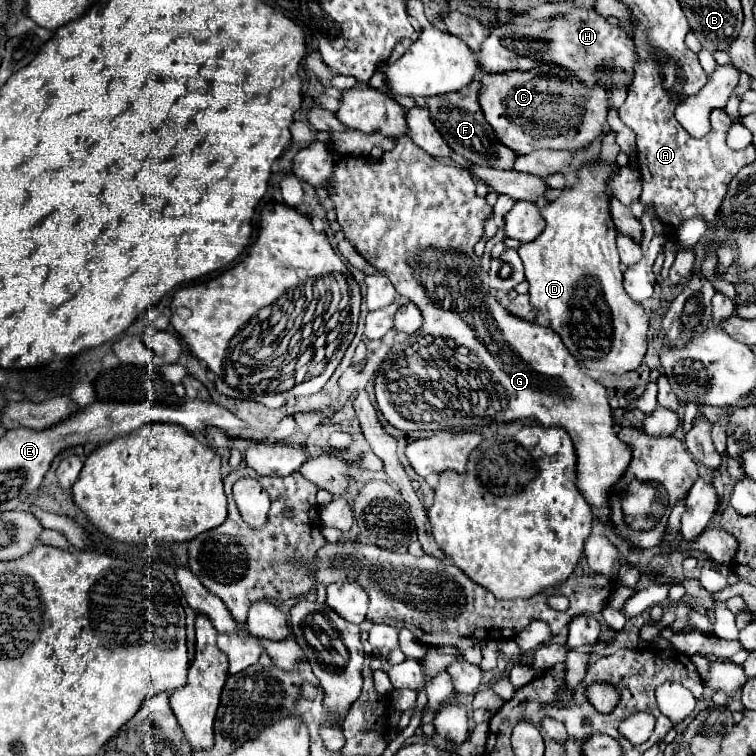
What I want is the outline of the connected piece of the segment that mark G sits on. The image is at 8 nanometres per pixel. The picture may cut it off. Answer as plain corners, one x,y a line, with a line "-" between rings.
364,85
344,91
336,117
350,129
396,137
396,147
392,151
384,151
378,161
370,161
370,157
340,159
334,167
332,183
326,187
346,239
378,273
386,275
396,291
414,303
424,317
418,333
408,337
402,345
398,345
398,349
394,345
384,357
374,377
378,409
384,419
400,431
460,431
464,427
480,427
524,417
534,417
542,425
564,427
572,437
578,455
578,489
594,507
596,517
606,525
608,535
612,537
614,529
608,523
608,495
630,465
632,455
630,447
616,437
608,393
600,383
588,377
588,373
562,345
558,333
538,323
514,317
492,293
484,295
480,281
480,257
476,257
474,245
484,233
484,221
492,215
492,207
474,193
476,183
468,169
444,165
410,141
406,135
404,113
402,105
378,89

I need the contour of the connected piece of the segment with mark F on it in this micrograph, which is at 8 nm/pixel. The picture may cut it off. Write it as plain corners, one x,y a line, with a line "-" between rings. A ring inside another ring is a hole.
474,79
466,89
426,99
430,119
436,125
442,139
450,145
450,149
454,153
462,155
464,159
468,159
476,165
490,165
490,167
496,167
496,169
510,169
514,165
516,153
510,151
506,145
486,137
486,127
490,127
490,125
486,123
486,119
482,115
482,109
478,105
478,89
480,89
480,81

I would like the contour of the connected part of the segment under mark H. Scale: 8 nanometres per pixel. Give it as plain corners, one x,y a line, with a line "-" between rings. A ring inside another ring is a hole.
568,9
568,13
546,19
546,21
534,21
532,25
496,25
490,29
490,37
482,43
482,49
478,51
478,63
488,73
504,73
514,69
534,69
538,65
560,65
564,69
574,71
582,83
592,89
598,81
604,83
604,89
610,93
608,85
614,81
630,83
634,77
634,49
632,39
620,25
608,25
604,17
600,17
594,9

